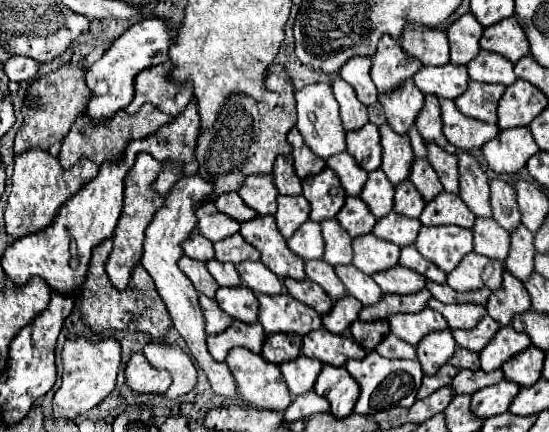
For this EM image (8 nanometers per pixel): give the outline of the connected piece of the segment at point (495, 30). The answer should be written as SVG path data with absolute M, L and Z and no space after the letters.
M516 16L484 28L484 34L480 38L480 48L496 52L508 58L510 62L518 62L530 54L530 44L526 40L524 30L516 22Z

